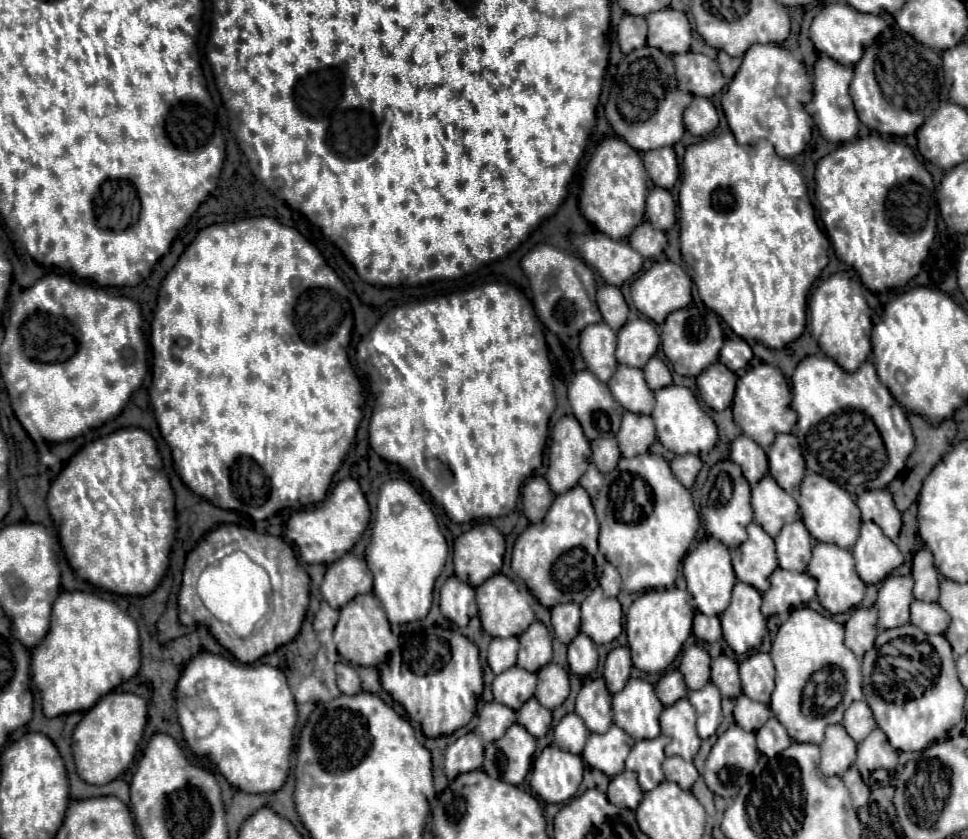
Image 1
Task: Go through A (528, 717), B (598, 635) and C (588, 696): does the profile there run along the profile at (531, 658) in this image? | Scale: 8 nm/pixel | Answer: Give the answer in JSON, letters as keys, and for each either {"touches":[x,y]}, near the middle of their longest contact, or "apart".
{"A":"apart","B":"apart","C":"apart"}

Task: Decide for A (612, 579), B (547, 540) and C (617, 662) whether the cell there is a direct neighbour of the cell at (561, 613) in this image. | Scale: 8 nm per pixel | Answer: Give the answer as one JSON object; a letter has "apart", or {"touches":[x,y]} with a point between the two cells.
{"A":"apart","B":{"touches":[563,602]},"C":"apart"}

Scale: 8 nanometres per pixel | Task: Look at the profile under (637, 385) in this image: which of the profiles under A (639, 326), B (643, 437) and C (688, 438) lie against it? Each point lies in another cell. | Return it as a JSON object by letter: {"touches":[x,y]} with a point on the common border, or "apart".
{"A":{"touches":[630,366]},"B":{"touches":[637,413]},"C":{"touches":[654,403]}}

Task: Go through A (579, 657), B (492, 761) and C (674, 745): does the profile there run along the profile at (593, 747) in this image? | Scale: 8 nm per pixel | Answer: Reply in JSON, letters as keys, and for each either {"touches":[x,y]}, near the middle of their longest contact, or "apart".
{"A":"apart","B":"apart","C":"apart"}

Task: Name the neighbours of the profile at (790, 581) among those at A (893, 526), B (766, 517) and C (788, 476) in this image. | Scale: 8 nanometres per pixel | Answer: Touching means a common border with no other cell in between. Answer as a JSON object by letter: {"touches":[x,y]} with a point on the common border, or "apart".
{"A":"apart","B":"apart","C":"apart"}

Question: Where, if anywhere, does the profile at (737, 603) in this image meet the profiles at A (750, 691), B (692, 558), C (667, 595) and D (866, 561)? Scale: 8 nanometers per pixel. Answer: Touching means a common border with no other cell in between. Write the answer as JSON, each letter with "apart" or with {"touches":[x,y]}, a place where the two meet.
{"A":{"touches":[749,653]},"B":{"touches":[730,599]},"C":"apart","D":"apart"}

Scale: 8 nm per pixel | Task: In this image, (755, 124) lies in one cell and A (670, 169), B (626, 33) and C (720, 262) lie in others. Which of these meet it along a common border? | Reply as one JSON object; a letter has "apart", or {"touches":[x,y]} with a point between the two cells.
{"A":"apart","B":"apart","C":{"touches":[758,142]}}

